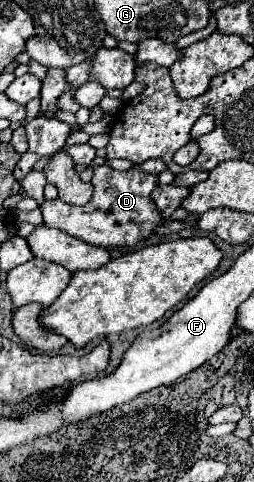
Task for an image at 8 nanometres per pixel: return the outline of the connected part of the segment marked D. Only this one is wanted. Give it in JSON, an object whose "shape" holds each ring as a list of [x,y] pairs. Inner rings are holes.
{"shape":[[[95,166],[91,180],[95,194],[93,202],[87,206],[73,206],[59,198],[45,200],[39,204],[43,222],[51,228],[63,230],[75,238],[83,238],[89,244],[97,246],[133,246],[139,240],[147,238],[157,224],[163,222],[161,214],[151,202],[151,190],[157,186],[157,176],[145,174],[139,168],[113,170],[109,166]],[[81,228],[81,230],[79,230]]]}

